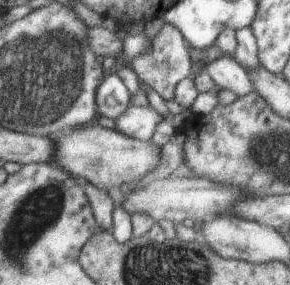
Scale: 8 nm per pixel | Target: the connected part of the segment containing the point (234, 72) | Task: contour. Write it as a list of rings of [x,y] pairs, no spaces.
[[[232,55],[221,56],[213,62],[209,62],[204,69],[213,78],[218,86],[218,90],[231,90],[233,94],[237,94],[237,98],[243,98],[252,91],[251,80],[247,76],[247,72],[243,70],[243,66]]]

